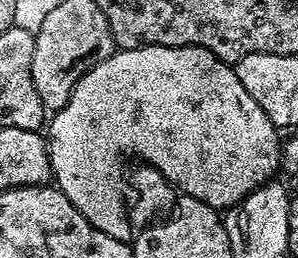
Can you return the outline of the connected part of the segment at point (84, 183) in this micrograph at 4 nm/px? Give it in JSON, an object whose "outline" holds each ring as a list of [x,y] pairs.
{"outline":[[[142,45],[138,49],[118,49],[79,79],[68,103],[51,117],[54,118],[48,121],[48,144],[53,184],[68,195],[68,203],[72,203],[92,227],[105,233],[112,229],[110,205],[122,201],[122,156],[125,153],[139,153],[141,160],[158,169],[179,194],[200,199],[200,203],[219,211],[240,204],[280,169],[282,141],[278,126],[260,111],[260,103],[244,91],[244,83],[240,83],[233,68],[198,45]]]}

